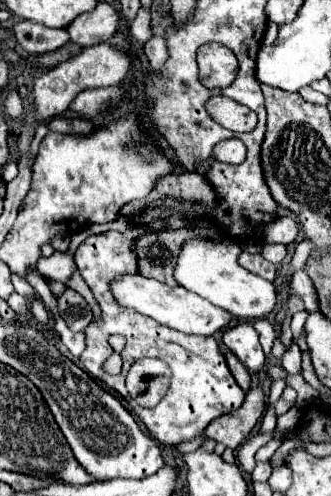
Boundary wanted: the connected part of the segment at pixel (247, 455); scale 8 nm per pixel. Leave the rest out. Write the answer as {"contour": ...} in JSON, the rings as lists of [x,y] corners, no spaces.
{"contour":[[[268,432],[268,434],[254,434],[254,436],[250,436],[240,448],[238,448],[238,452],[236,452],[236,460],[238,460],[238,466],[244,470],[244,474],[252,474],[252,470],[254,470],[254,466],[256,466],[256,458],[254,458],[254,454],[256,454],[256,450],[262,446],[262,444],[266,444],[270,438],[272,438],[272,434],[274,432]]]}

